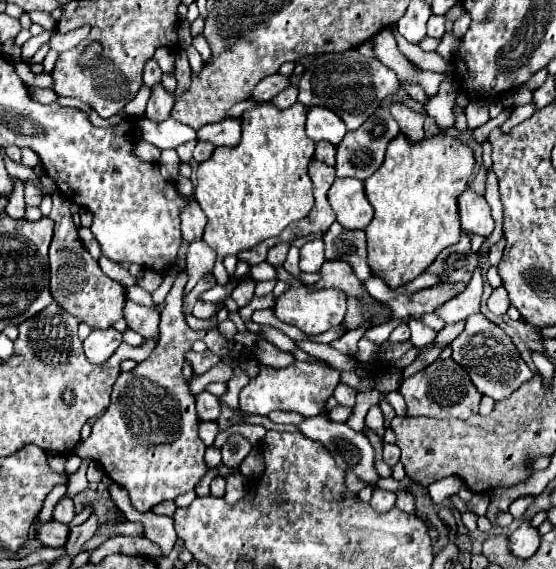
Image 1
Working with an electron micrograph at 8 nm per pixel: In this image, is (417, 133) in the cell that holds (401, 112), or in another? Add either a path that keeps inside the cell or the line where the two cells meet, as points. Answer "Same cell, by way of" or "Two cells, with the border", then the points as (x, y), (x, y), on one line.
Same cell, by way of (411, 120)

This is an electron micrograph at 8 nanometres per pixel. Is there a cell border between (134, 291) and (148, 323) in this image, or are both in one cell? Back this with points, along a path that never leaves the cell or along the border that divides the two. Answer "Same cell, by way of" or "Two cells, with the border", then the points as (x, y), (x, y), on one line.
Two cells, with the border (127, 300), (133, 301), (134, 303), (140, 305), (145, 305), (146, 307), (152, 308), (154, 309), (154, 311), (157, 311)

